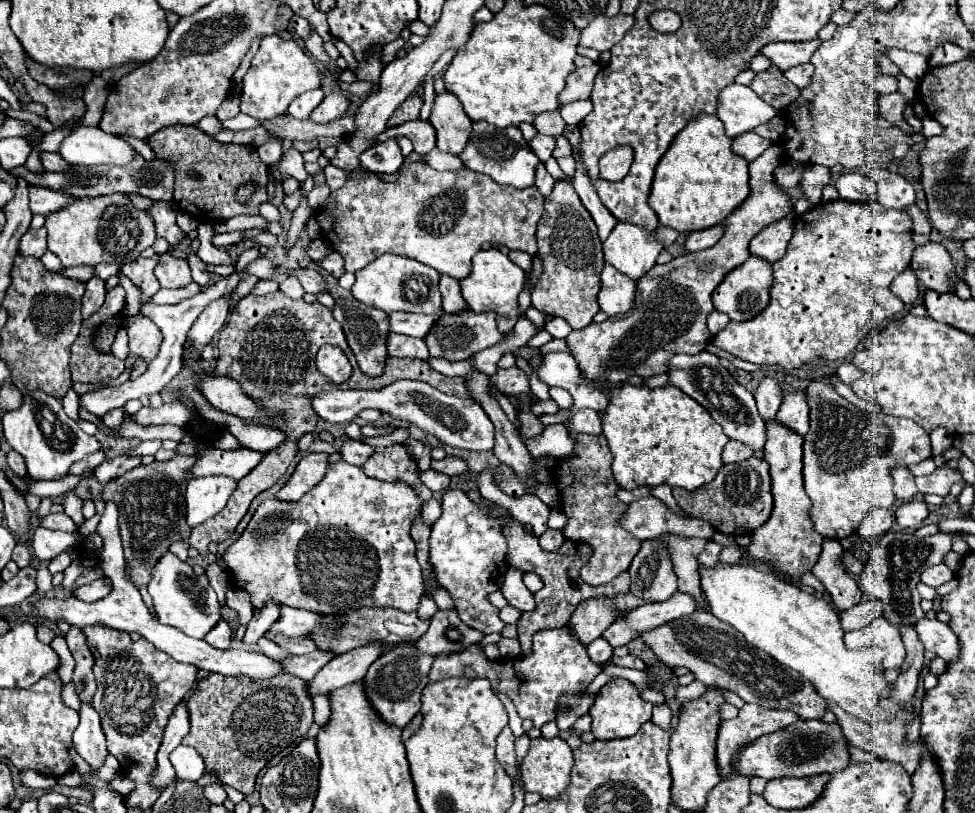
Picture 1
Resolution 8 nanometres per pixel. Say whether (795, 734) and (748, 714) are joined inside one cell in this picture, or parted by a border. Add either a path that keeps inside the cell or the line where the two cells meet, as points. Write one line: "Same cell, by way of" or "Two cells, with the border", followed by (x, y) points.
Two cells, with the border (739, 753), (744, 746), (750, 745), (759, 737), (789, 727), (789, 725), (794, 725), (800, 720)

